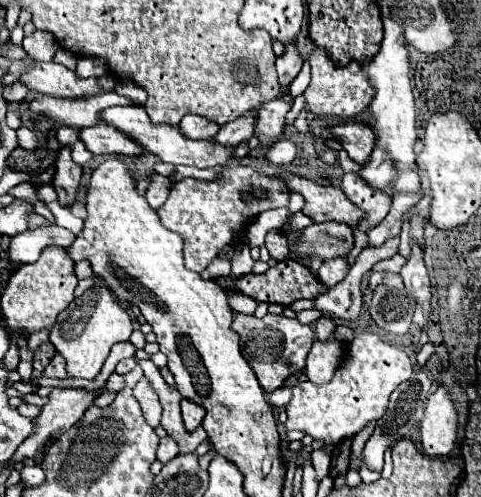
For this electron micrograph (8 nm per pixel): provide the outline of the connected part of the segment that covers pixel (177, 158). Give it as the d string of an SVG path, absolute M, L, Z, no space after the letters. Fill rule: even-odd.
M107 107L99 111L99 119L107 125L119 129L127 137L131 137L137 145L141 145L147 153L153 153L165 163L173 165L193 165L193 167L215 167L215 165L227 165L233 149L223 149L221 145L207 145L207 141L187 141L183 133L179 133L177 127L171 125L153 125L147 111L143 107Z

